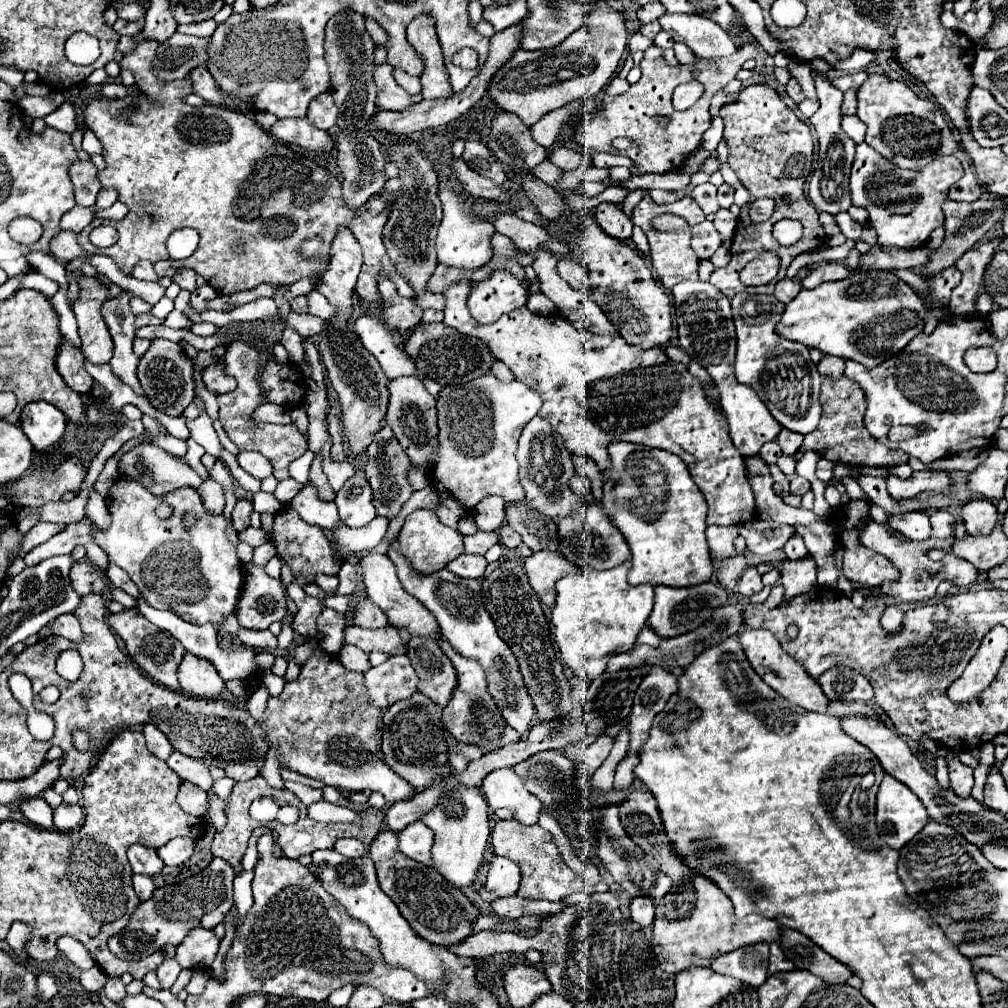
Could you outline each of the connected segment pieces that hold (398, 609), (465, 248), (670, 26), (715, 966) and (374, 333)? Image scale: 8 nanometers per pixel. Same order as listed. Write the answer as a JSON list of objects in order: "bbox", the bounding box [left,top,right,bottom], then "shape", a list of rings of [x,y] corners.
[{"bbox":[358,551,440,639],"shape":[[[360,551],[358,555],[360,555],[358,565],[362,567],[362,579],[364,579],[366,595],[374,605],[378,605],[384,611],[390,625],[404,627],[410,635],[422,635],[422,637],[438,639],[440,633],[438,633],[438,623],[436,623],[434,615],[424,605],[420,605],[410,593],[404,591],[402,583],[398,581],[394,563],[390,563],[390,559],[386,555],[376,553],[376,551]]]},{"bbox":[436,181,496,269],"shape":[[[440,181],[438,199],[444,209],[444,219],[442,219],[442,223],[438,227],[438,235],[436,235],[438,261],[444,265],[462,267],[462,269],[476,269],[476,267],[482,267],[484,263],[488,263],[492,257],[490,237],[496,233],[494,225],[490,221],[482,221],[482,219],[470,215],[472,203],[462,199],[448,181]]]},{"bbox":[660,13,736,59],"shape":[[[666,13],[660,17],[660,25],[674,41],[688,45],[696,57],[718,59],[736,51],[730,35],[706,17]]]},{"bbox":[712,943,768,989],"shape":[[[756,943],[732,953],[724,953],[712,963],[712,971],[730,975],[758,989],[768,977],[768,945]]]},{"bbox":[356,317,418,379],"shape":[[[358,317],[356,319],[356,335],[370,351],[380,367],[384,369],[388,379],[396,379],[402,375],[418,375],[414,361],[394,343],[394,337],[386,323],[380,317]]]}]

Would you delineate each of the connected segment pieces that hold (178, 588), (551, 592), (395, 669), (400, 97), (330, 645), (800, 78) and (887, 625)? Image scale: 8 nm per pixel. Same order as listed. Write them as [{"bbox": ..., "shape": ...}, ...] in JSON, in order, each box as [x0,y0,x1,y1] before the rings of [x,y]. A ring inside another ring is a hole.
[{"bbox":[94,477,242,637],"shape":[[[120,477],[110,487],[110,515],[112,525],[108,531],[94,527],[94,541],[108,553],[112,563],[130,575],[140,589],[140,597],[154,609],[178,613],[188,623],[212,623],[218,629],[218,637],[228,637],[224,623],[236,613],[242,591],[242,563],[236,557],[236,545],[226,535],[228,521],[224,513],[208,513],[196,489],[186,487],[164,497],[154,497],[136,481]],[[162,503],[174,509],[170,519],[156,515],[156,507]],[[186,511],[198,517],[196,527],[190,531],[182,525]]]},{"bbox":[524,551,580,607],"shape":[[[536,551],[524,561],[524,569],[528,575],[530,585],[540,595],[540,599],[552,607],[556,601],[556,589],[554,583],[562,579],[568,573],[578,573],[580,569],[566,561],[560,553],[550,551]]]},{"bbox":[364,655,418,709],"shape":[[[406,655],[388,657],[382,665],[364,673],[370,701],[380,709],[410,697],[418,687],[418,675]]]},{"bbox":[374,63,414,111],"shape":[[[388,63],[374,69],[374,83],[378,87],[376,105],[380,109],[402,111],[402,109],[410,109],[410,105],[414,105],[412,95],[408,91],[404,91],[400,85],[396,85],[396,81],[392,79],[392,67]]]},{"bbox":[317,609,350,655],"shape":[[[324,609],[322,615],[317,620],[319,631],[321,631],[321,646],[330,654],[336,655],[342,641],[344,641],[344,631],[350,625],[348,615],[336,613],[334,609]]]},{"bbox":[788,61,816,99],"shape":[[[790,61],[788,63],[788,71],[800,83],[804,97],[806,99],[816,99],[816,89],[814,89],[814,79],[812,79],[810,65],[802,63],[802,61]]]},{"bbox":[882,607,904,633],"shape":[[[888,607],[882,615],[882,627],[888,633],[898,633],[902,629],[902,619],[904,619],[904,611],[900,611],[898,607]]]}]

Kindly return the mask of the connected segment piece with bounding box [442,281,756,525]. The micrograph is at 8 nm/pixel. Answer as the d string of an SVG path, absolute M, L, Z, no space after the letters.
M460 281L450 285L444 291L446 309L444 309L444 325L456 329L458 333L472 335L482 339L490 353L508 365L508 369L528 385L540 391L544 403L538 411L552 429L564 439L570 453L590 457L598 463L598 467L608 465L606 445L612 441L632 441L658 449L666 449L676 453L688 467L694 483L702 491L708 503L708 525L742 525L752 521L756 505L754 491L746 479L746 467L738 449L730 441L726 417L720 415L706 399L700 381L688 373L684 363L672 363L662 347L642 349L640 345L626 345L620 335L592 335L588 331L578 331L570 321L552 313L548 317L540 317L530 313L526 307L520 307L492 325L474 325L472 315L468 311L467 298L472 283Z

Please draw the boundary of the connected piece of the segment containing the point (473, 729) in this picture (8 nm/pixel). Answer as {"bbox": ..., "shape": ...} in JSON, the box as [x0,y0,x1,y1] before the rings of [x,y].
{"bbox":[438,635,520,751],"shape":[[[442,635],[438,639],[438,647],[446,653],[446,657],[450,657],[450,661],[458,673],[458,685],[454,687],[454,697],[450,697],[450,701],[444,709],[444,715],[442,715],[442,721],[444,721],[444,727],[448,729],[448,733],[462,743],[480,745],[480,747],[484,747],[484,751],[494,751],[512,741],[518,741],[520,735],[504,721],[504,717],[500,715],[500,709],[496,707],[494,699],[488,693],[486,673],[484,673],[482,665],[478,665],[478,661],[470,661],[468,657],[462,657],[460,653],[456,653]]]}

